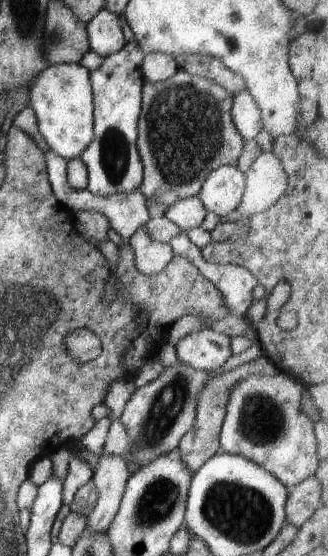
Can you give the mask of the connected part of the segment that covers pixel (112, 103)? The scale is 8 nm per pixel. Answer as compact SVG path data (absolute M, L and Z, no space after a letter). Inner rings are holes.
M135 41L125 42L124 48L103 57L100 68L90 72L93 94L94 124L92 142L80 154L88 172L88 189L94 196L112 196L122 192L136 192L142 184L143 168L138 154L138 118L142 110L142 70L144 52Z

